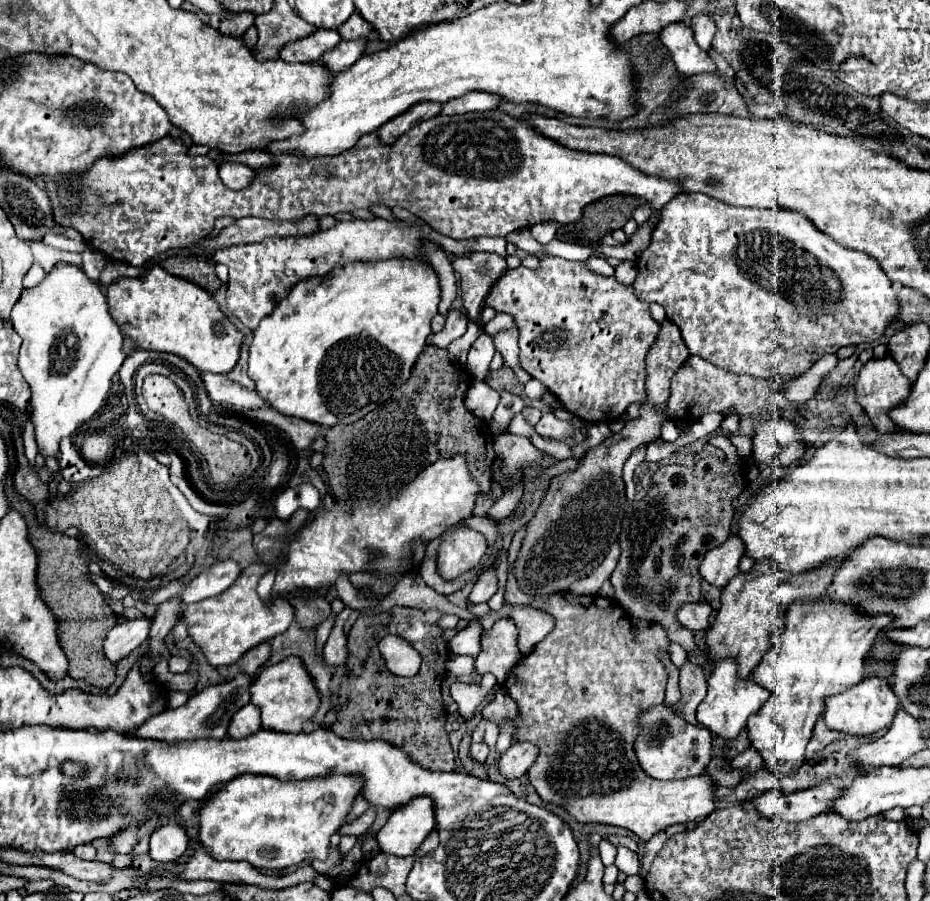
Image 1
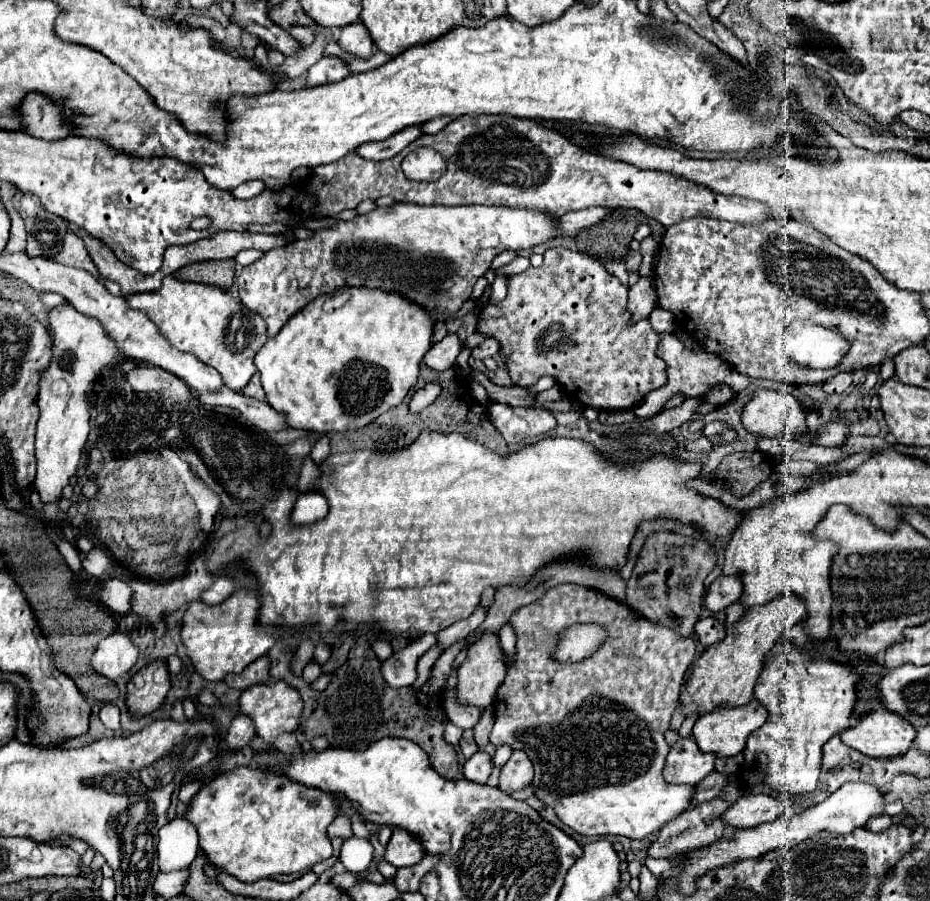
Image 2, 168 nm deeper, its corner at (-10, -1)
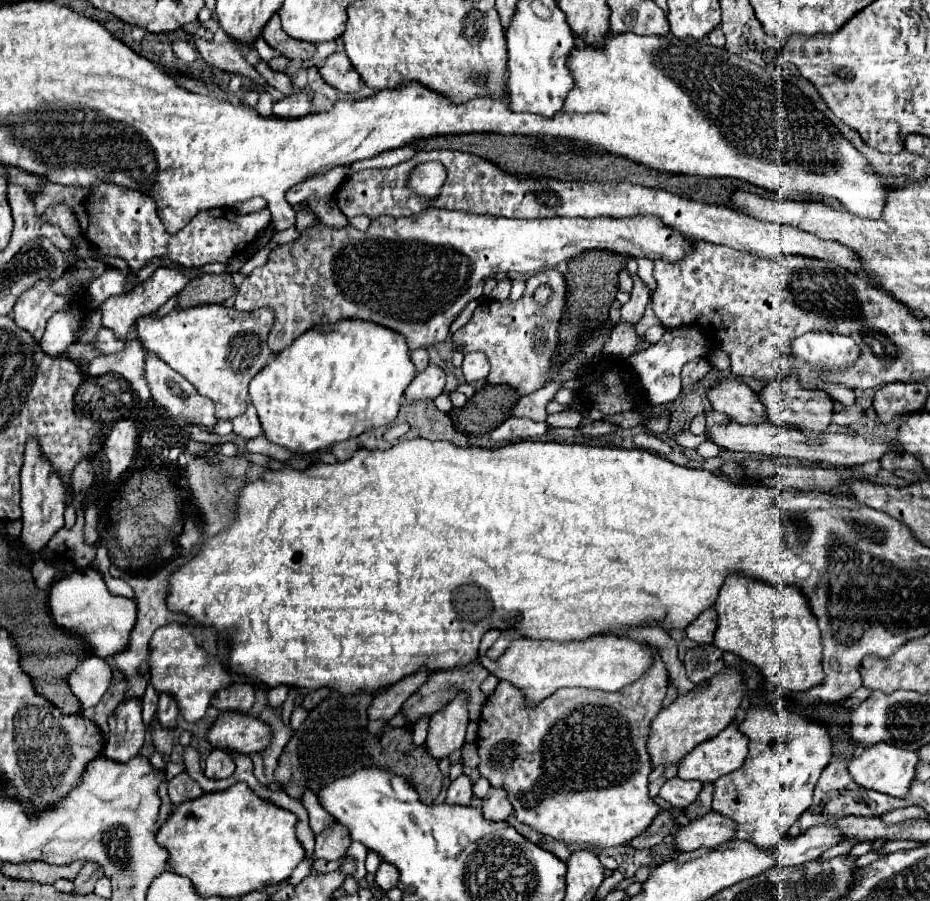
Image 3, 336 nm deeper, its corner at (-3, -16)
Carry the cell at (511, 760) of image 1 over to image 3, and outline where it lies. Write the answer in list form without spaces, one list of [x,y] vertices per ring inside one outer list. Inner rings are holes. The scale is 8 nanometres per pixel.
[[[490,788],[490,792],[482,800],[482,814],[490,822],[506,820],[512,814],[512,806],[506,800],[506,792],[498,788]]]

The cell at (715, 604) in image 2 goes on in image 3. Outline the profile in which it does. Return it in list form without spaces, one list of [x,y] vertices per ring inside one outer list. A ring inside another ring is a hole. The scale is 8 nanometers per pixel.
[[[710,608],[706,612],[702,612],[688,628],[686,628],[686,636],[696,642],[696,644],[712,644],[716,632],[716,610]]]

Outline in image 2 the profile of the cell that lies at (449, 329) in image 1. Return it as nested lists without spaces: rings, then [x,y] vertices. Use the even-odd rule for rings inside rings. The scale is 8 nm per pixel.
[[[449,333],[439,343],[435,343],[429,353],[425,355],[425,363],[435,371],[445,371],[453,367],[457,355],[463,351],[463,343],[459,339],[459,333]]]

